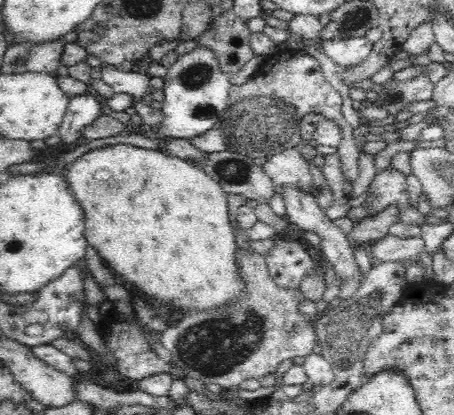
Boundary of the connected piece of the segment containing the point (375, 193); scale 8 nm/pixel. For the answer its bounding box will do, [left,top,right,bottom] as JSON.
[366,166,425,229]

